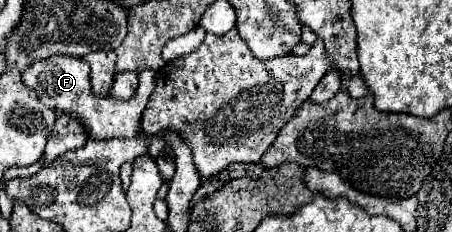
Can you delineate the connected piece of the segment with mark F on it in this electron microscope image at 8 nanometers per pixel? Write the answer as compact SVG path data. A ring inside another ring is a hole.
M51 55L49 59L37 59L33 61L25 71L23 71L23 83L31 89L35 89L39 101L47 107L53 107L55 111L63 111L67 115L71 115L73 119L81 121L87 129L91 139L115 139L115 137L135 137L141 129L141 113L145 111L149 97L155 87L155 73L152 70L143 70L138 74L138 87L133 95L133 99L129 101L121 101L121 99L113 99L113 97L97 97L91 91L91 83L89 83L89 65L83 59L77 57L69 57L69 55Z

